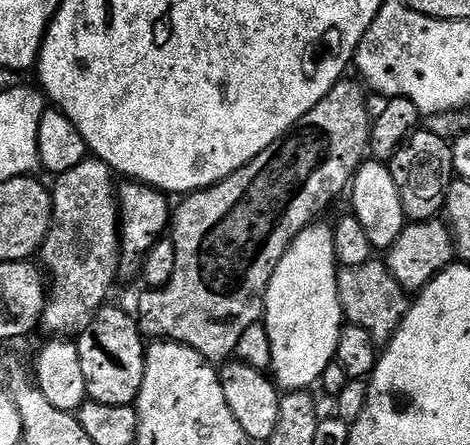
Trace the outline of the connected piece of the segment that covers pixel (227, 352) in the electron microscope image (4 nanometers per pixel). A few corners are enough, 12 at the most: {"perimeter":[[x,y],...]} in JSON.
{"perimeter":[[345,77],[270,149],[179,200],[141,335],[235,356],[374,119]]}

